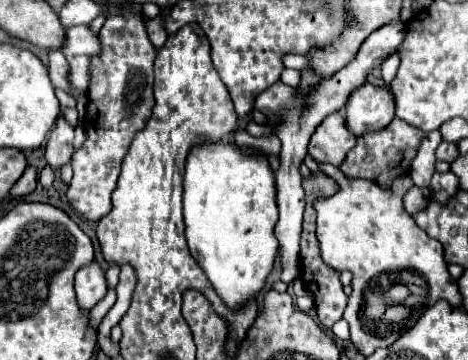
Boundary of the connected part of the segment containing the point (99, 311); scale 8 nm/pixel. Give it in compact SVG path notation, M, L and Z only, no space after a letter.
M109 289L107 291L107 295L91 309L91 313L89 313L89 317L91 317L91 325L93 327L97 327L99 323L101 323L101 319L105 317L105 313L113 307L113 303L115 303L115 299L117 299L117 293L115 293L115 289Z

